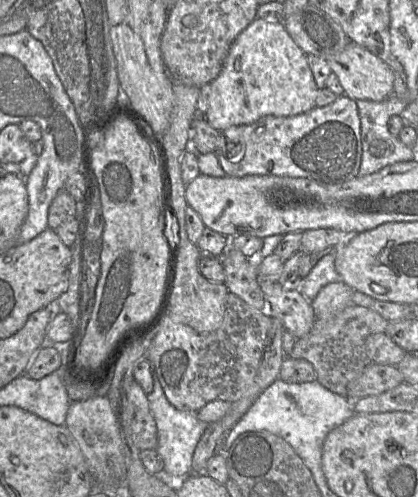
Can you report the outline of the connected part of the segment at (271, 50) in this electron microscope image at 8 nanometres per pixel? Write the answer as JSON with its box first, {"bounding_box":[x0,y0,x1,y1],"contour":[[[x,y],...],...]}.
{"bounding_box":[203,18,318,132],"contour":[[[256,18],[234,40],[218,76],[203,89],[203,116],[219,132],[231,126],[247,125],[264,116],[289,117],[316,107],[318,87],[306,54],[287,32],[282,21]]]}

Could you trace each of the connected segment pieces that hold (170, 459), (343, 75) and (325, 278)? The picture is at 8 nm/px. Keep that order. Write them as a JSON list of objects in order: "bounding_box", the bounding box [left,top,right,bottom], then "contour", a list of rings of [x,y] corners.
[{"bounding_box":[147,366,208,478],"contour":[[[154,366],[152,377],[153,390],[147,394],[147,398],[158,430],[158,444],[155,450],[163,460],[167,475],[172,478],[185,478],[191,473],[195,448],[208,424],[198,419],[197,412],[179,410],[168,401]]]},{"bounding_box":[325,41,394,101],"contour":[[[351,41],[342,51],[325,59],[337,75],[344,94],[354,100],[383,101],[394,94],[394,74],[382,59]]]},{"bounding_box":[298,251,340,301],"contour":[[[335,251],[322,257],[310,273],[302,279],[298,286],[299,292],[309,301],[313,300],[325,285],[340,281],[335,269]]]}]

